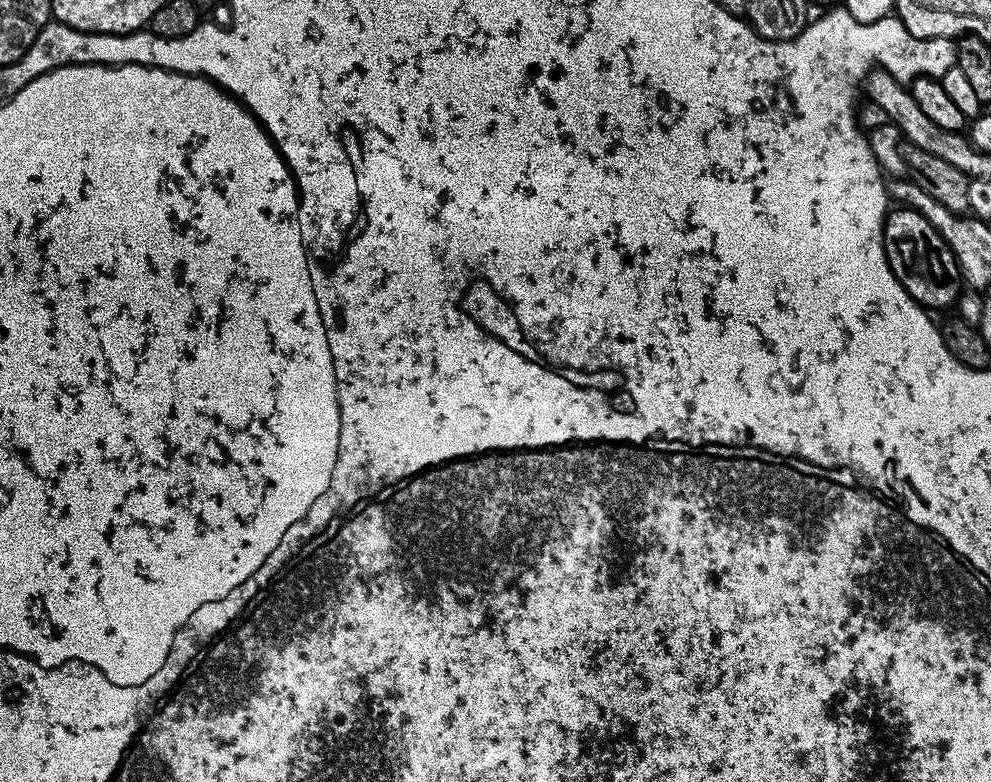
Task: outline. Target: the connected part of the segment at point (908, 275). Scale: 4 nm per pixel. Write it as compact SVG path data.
M907 206L889 211L884 222L884 249L890 262L890 270L925 309L951 309L959 300L962 291L962 277L956 256L950 250L948 241L942 239L938 230L926 222L926 218L916 209Z

